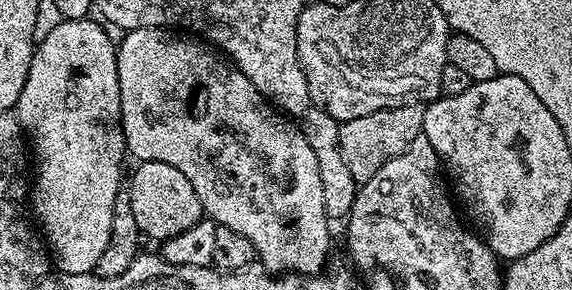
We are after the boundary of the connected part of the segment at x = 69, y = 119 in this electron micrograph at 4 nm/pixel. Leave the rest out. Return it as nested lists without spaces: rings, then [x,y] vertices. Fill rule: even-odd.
[[[91,16],[62,19],[62,22],[53,28],[53,32],[49,33],[49,36],[37,43],[35,54],[31,57],[31,63],[29,64],[29,76],[25,80],[25,88],[21,88],[21,96],[17,107],[19,125],[22,126],[24,135],[29,139],[29,146],[33,151],[34,178],[33,185],[29,190],[29,206],[33,211],[34,221],[49,247],[54,269],[64,274],[92,273],[97,260],[101,260],[101,252],[105,252],[105,244],[109,244],[115,201],[122,183],[119,181],[123,178],[125,147],[123,144],[123,117],[121,116],[121,84],[117,76],[117,56],[115,55],[117,46],[111,42],[109,36],[103,30],[103,22],[99,20],[94,22],[93,19],[94,17]]]

